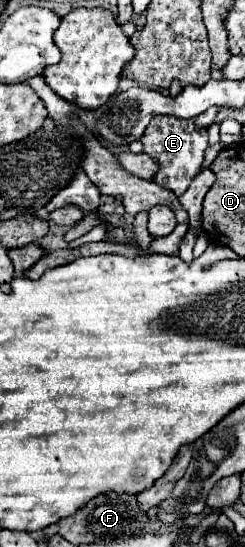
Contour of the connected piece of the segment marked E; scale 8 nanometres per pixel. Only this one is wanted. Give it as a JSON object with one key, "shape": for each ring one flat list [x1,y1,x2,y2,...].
{"shape":[[155,116,149,122,141,142,145,146,145,154,149,154,153,160,161,164,155,182,179,196,183,194,183,190,187,190,191,178,195,178,195,174,199,174,201,170,203,152,207,148,207,130,197,130,193,120,179,120,175,116]]}

